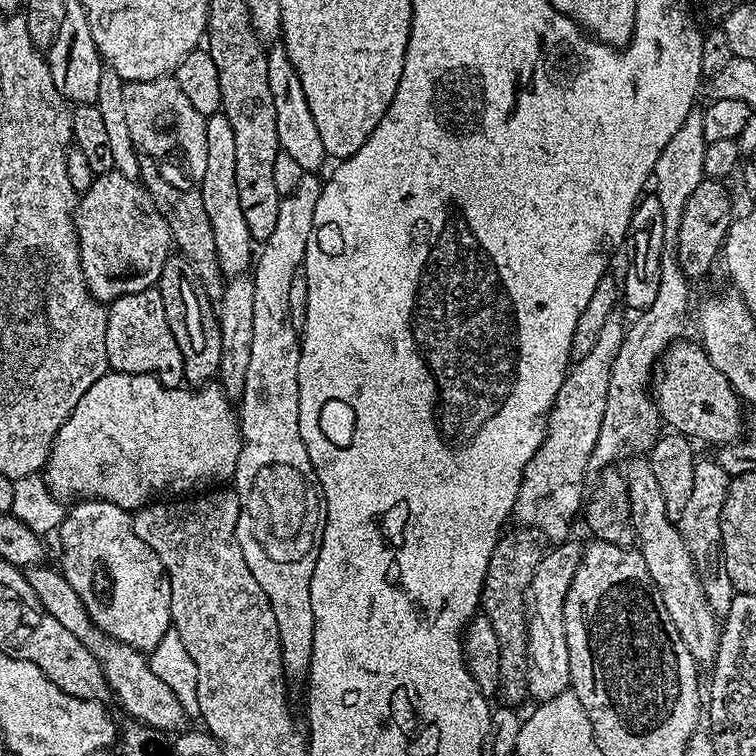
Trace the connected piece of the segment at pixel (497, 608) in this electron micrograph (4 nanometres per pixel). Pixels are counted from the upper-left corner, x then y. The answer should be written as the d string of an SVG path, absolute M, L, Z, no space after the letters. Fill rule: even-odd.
M520 530L517 536L501 535L500 541L494 546L490 566L486 568L486 578L480 595L482 615L490 618L490 626L494 626L494 634L498 634L502 654L498 696L508 706L520 706L523 700L529 699L526 594L542 555L539 543L541 541L528 530Z

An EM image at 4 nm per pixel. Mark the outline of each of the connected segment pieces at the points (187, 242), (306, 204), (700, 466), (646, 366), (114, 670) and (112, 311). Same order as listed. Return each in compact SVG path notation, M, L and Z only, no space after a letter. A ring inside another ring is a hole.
M140 156L140 180L144 189L150 194L154 206L166 218L166 226L170 226L173 245L178 249L179 255L186 257L190 266L200 279L202 290L214 302L219 302L224 293L226 277L218 262L218 246L214 246L214 229L210 226L210 214L206 214L206 206L202 206L202 198L199 191L188 188L179 188L171 184L166 177L160 176L159 163L154 162L153 157Z
M306 174L302 182L289 196L283 197L278 206L278 222L274 222L274 230L270 230L270 238L263 241L261 250L254 260L254 271L251 273L254 282L254 338L250 341L250 367L246 369L246 386L244 395L238 402L238 419L240 422L240 453L238 454L238 466L234 477L234 491L240 498L240 513L238 514L238 526L236 537L238 546L242 546L242 554L246 558L246 566L250 566L250 574L262 586L266 598L270 598L270 610L274 610L274 622L278 622L278 638L282 646L282 660L284 662L285 677L307 677L308 667L312 661L312 643L314 642L314 610L310 610L310 578L314 578L314 566L318 562L318 550L324 537L322 523L322 493L316 482L316 471L310 462L310 454L306 454L306 442L302 442L302 434L298 430L298 362L300 361L300 341L298 331L291 324L290 318L290 281L294 274L301 271L306 254L306 246L310 238L310 230L314 230L314 206L318 206L318 198L322 180L319 175Z
M714 458L697 459L694 466L694 486L690 489L690 498L686 501L686 510L678 518L678 527L686 546L690 550L690 558L696 564L696 572L700 576L700 585L704 591L708 605L717 617L723 618L730 610L730 602L734 589L730 582L730 574L726 574L724 551L722 550L722 506L726 502L726 494L732 477Z
M693 110L682 122L678 134L666 142L666 150L658 156L654 173L654 195L662 202L662 218L666 226L662 246L662 283L658 295L650 307L635 317L636 321L627 325L624 341L611 367L609 389L606 396L606 410L603 411L602 426L594 453L588 459L588 469L600 473L616 463L640 456L651 451L662 434L660 412L651 394L652 370L664 352L685 335L684 319L688 316L688 303L692 300L690 278L678 262L678 226L682 226L682 212L690 194L706 179L704 175L704 131L702 115Z
M31 566L23 569L23 574L30 582L30 586L36 592L36 597L40 605L57 621L98 658L102 668L102 674L108 683L109 693L129 712L131 719L137 724L144 724L148 728L156 729L157 733L172 732L176 734L185 727L186 717L178 698L174 698L174 693L170 691L170 686L154 674L148 665L148 656L141 652L139 648L131 648L128 644L123 644L121 640L114 640L107 636L86 614L86 606L82 606L82 600L78 594L74 594L74 586L66 582L63 572L55 567L49 566ZM181 727L181 728L180 728ZM180 728L180 729L179 729Z
M147 288L138 294L126 294L107 305L106 358L109 369L126 374L156 376L167 388L179 388L184 384L182 350L170 334L170 322L166 322L166 306L162 306L162 294L156 288Z

